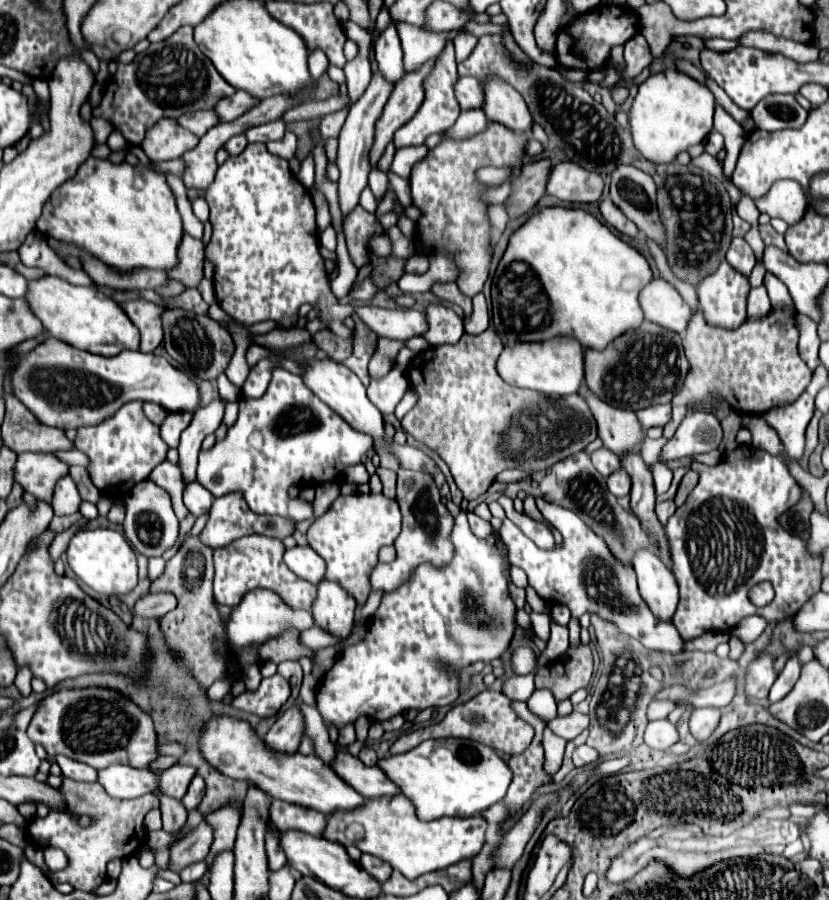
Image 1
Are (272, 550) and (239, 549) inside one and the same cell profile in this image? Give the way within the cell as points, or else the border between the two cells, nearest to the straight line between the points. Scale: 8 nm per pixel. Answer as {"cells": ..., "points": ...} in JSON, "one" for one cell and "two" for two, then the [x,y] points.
{"cells":"one","points":[[266,544],[242,546]]}

